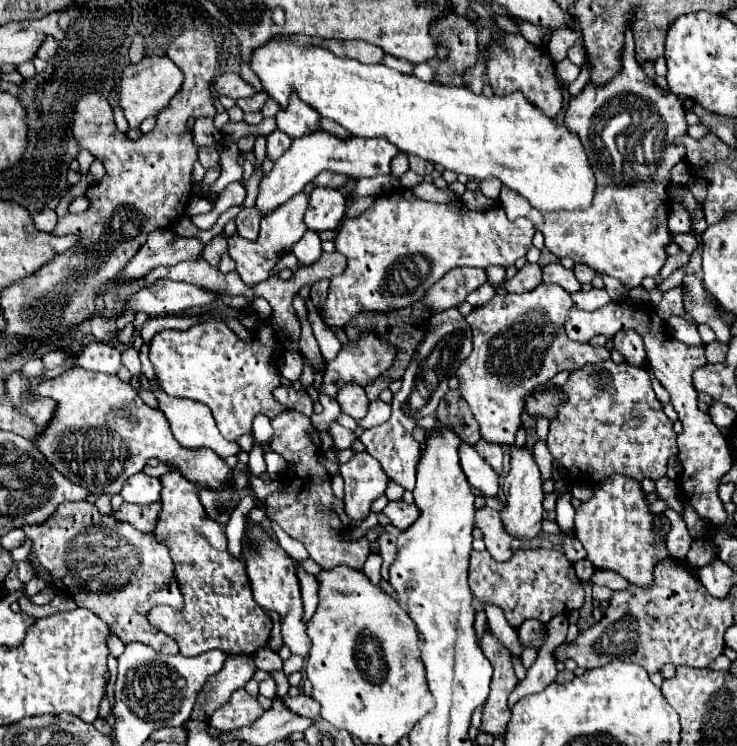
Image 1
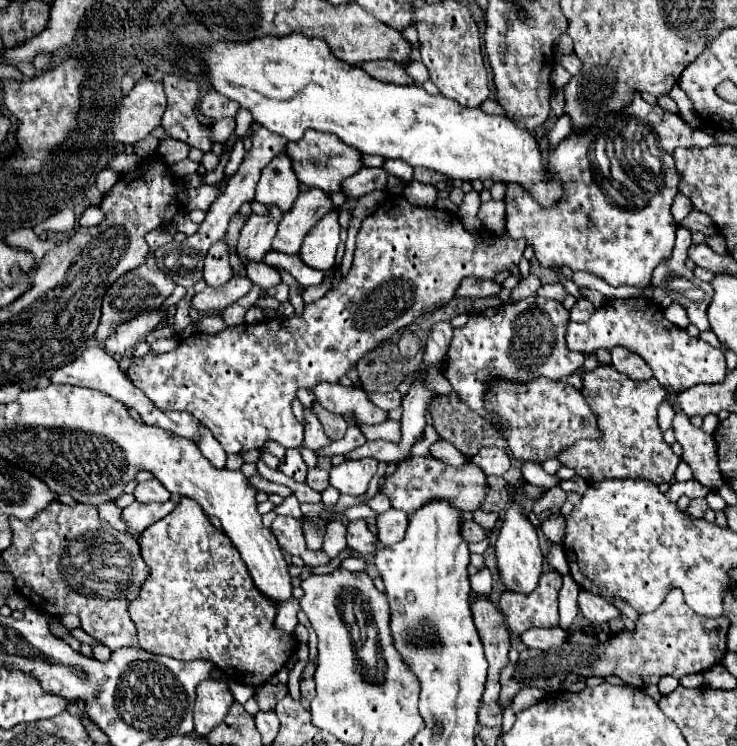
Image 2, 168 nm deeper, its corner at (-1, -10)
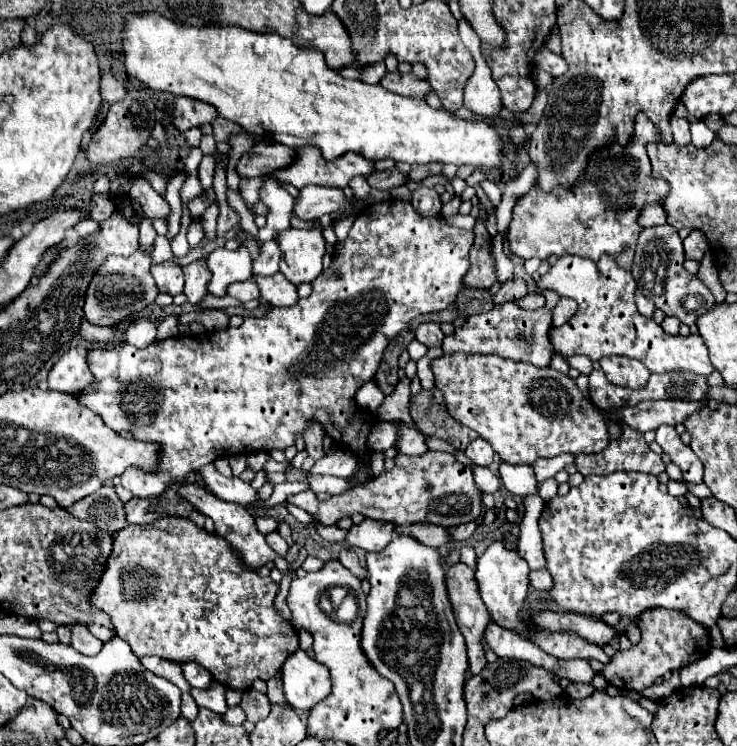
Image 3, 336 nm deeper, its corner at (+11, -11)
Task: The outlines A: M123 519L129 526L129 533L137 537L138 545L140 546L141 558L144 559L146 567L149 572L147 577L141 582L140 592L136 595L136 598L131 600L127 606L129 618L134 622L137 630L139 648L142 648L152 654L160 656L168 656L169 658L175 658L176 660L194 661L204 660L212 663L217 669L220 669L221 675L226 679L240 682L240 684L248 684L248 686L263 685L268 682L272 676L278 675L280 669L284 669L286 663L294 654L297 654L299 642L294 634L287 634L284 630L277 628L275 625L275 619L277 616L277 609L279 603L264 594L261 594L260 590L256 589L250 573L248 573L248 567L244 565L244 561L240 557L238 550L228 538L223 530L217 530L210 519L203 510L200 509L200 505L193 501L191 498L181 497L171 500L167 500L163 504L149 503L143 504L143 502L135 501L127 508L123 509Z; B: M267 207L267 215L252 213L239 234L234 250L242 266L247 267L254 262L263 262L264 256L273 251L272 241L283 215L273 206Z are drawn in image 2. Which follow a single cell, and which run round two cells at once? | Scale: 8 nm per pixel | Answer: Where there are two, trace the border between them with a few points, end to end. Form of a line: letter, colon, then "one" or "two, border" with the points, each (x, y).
A: two, border (178, 499), (176, 507), (167, 515), (154, 521), (135, 535)
B: one

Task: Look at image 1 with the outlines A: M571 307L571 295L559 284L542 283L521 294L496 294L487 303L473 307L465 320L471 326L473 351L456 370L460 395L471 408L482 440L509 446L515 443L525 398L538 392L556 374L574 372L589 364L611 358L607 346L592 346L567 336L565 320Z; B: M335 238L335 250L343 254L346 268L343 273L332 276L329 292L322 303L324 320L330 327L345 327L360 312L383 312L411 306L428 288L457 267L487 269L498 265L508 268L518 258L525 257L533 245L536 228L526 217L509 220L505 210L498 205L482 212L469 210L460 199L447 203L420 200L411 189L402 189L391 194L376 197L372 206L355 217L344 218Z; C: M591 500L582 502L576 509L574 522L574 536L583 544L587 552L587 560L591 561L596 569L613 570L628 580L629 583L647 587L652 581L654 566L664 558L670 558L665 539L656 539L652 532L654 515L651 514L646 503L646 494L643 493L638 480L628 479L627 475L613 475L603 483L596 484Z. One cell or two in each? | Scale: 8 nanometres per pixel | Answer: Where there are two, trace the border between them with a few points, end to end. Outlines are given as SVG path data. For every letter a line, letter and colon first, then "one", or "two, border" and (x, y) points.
A: one
B: one
C: one

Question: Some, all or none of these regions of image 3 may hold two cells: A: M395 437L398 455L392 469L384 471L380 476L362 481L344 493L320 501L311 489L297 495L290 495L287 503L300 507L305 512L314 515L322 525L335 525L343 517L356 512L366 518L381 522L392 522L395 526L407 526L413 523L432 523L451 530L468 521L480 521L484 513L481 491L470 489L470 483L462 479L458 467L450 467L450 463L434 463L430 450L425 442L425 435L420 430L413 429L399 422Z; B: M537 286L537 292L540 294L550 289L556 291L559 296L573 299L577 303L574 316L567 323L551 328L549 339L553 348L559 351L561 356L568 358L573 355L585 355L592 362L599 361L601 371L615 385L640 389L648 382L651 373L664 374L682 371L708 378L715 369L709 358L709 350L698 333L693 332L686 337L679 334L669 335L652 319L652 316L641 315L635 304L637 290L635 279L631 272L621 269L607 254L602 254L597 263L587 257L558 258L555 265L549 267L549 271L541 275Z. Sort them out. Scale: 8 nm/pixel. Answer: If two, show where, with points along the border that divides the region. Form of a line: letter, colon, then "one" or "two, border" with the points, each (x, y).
A: two, border (429, 450), (416, 455), (398, 452)
B: two, border (598, 360), (605, 355), (624, 355), (639, 360), (650, 373)

